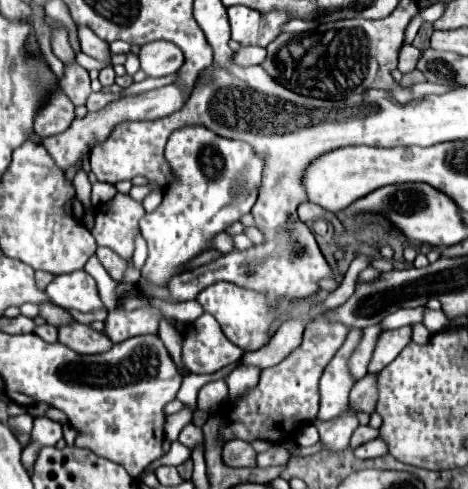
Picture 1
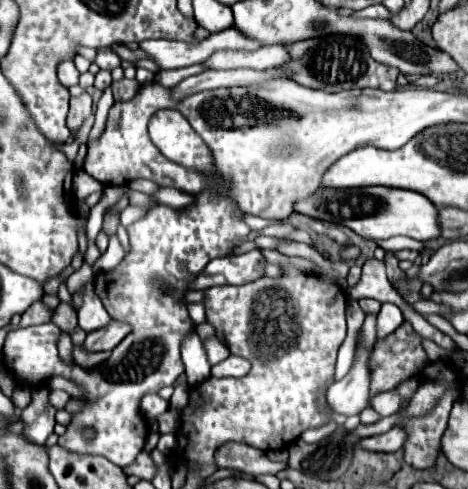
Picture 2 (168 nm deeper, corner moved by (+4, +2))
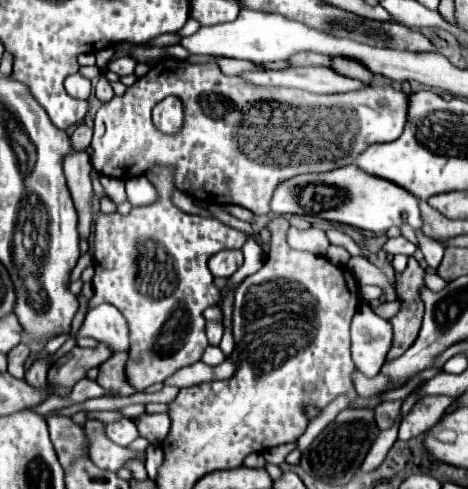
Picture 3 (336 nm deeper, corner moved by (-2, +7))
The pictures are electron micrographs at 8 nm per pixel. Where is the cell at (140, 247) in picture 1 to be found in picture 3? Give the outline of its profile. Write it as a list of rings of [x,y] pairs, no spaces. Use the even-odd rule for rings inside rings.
[[[144,175],[132,177],[126,181],[126,195],[132,207],[144,207],[144,205],[152,205],[154,201],[158,201],[158,191]]]

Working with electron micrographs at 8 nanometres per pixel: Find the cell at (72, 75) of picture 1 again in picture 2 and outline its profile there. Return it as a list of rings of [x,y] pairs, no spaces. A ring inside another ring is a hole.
[[[82,94],[80,98],[72,98],[68,112],[68,128],[78,130],[84,124],[84,120],[90,116],[90,112],[92,112],[92,98],[88,94]]]

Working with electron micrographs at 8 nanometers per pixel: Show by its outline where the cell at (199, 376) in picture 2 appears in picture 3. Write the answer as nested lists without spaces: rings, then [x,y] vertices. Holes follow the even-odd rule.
[[[208,345],[208,347],[206,347],[206,351],[202,353],[202,361],[204,361],[204,363],[208,363],[208,365],[218,365],[218,363],[222,363],[222,361],[224,361],[224,353],[222,353],[218,347]]]

